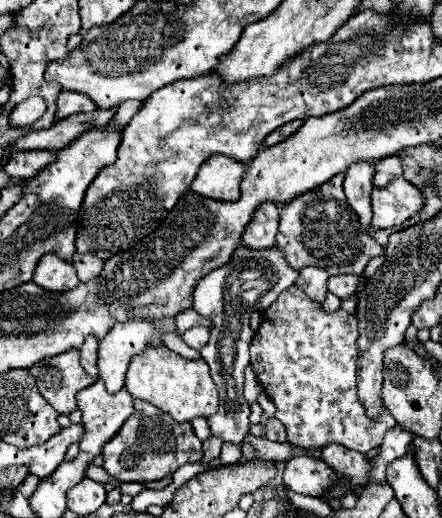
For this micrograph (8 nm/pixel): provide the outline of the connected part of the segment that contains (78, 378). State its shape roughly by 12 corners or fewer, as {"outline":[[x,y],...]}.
{"outline":[[78,350],[30,368],[58,414],[76,410],[76,394],[96,378]]}

